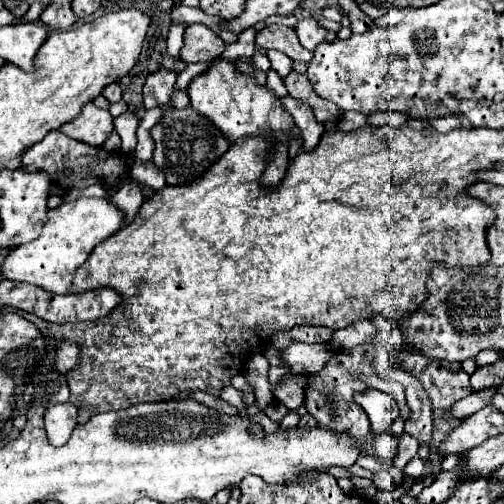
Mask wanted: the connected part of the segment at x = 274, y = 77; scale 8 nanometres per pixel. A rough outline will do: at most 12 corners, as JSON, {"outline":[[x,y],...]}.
{"outline":[[275,70],[267,72],[267,88],[279,98],[287,94],[281,76]]}

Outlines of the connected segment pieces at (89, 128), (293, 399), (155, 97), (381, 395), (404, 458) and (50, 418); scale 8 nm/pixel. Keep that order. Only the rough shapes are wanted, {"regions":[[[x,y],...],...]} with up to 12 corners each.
{"regions":[[[89,102],[59,130],[73,140],[101,146],[113,116]],[[285,376],[275,400],[297,410],[305,402],[309,376]],[[159,68],[143,86],[145,108],[165,106],[175,72]],[[367,388],[355,402],[367,412],[371,430],[387,432],[399,416],[387,392]],[[403,434],[395,466],[403,472],[417,456],[419,442]],[[51,406],[45,434],[51,446],[63,446],[77,426],[77,408]]]}

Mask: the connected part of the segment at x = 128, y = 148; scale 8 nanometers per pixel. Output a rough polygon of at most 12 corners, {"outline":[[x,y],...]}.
{"outline":[[129,110],[115,120],[123,152],[133,152],[139,118]]}

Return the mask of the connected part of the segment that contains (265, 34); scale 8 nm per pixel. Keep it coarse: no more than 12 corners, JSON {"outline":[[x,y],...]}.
{"outline":[[271,24],[257,34],[257,46],[279,50],[291,60],[311,62],[295,28]]}

